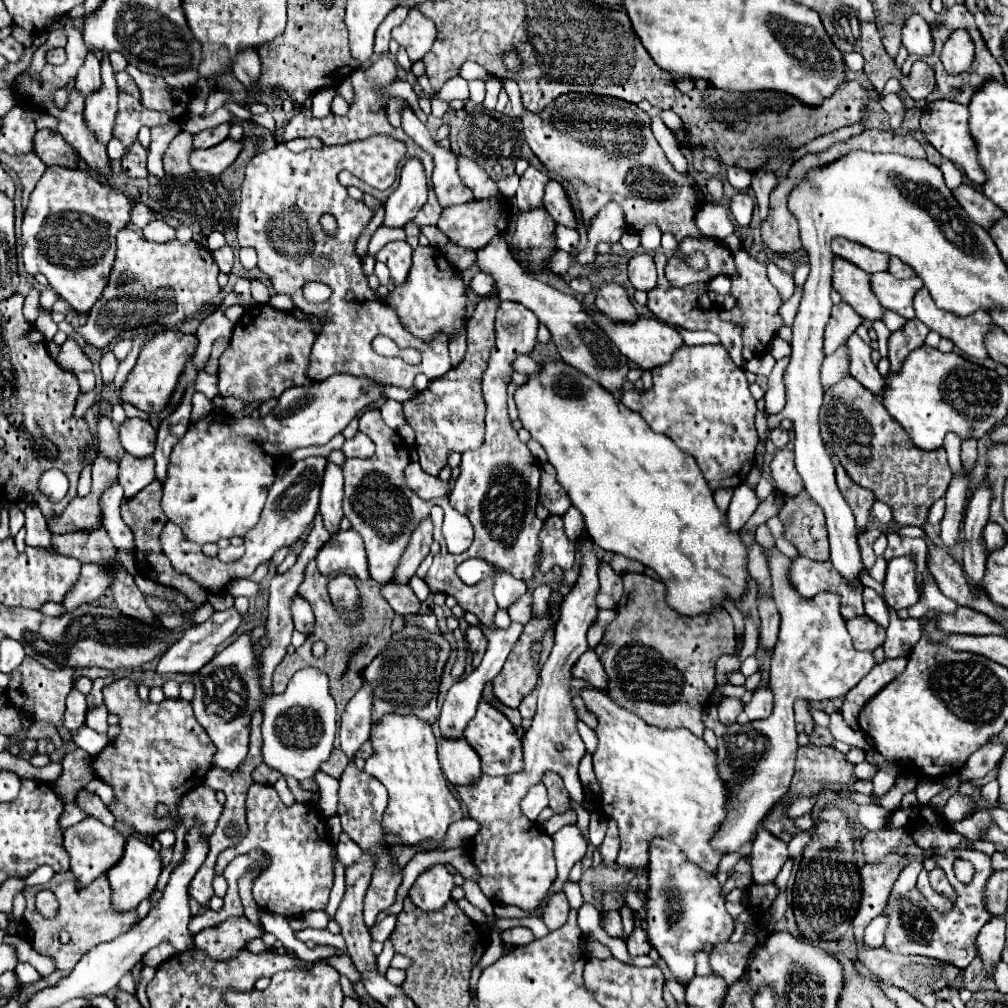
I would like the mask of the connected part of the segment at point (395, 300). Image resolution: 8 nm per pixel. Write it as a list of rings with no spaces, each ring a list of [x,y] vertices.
[[[418,246],[412,254],[412,268],[410,268],[410,274],[408,274],[408,282],[404,284],[404,288],[394,288],[392,294],[388,294],[390,298],[390,304],[392,308],[396,310],[396,314],[400,316],[400,320],[404,322],[404,326],[420,336],[420,338],[426,338],[444,330],[446,334],[452,334],[456,332],[458,328],[462,328],[464,324],[464,310],[466,310],[466,290],[464,290],[464,282],[462,282],[462,276],[460,272],[446,260],[446,256],[440,252],[440,248],[434,248],[434,246]]]

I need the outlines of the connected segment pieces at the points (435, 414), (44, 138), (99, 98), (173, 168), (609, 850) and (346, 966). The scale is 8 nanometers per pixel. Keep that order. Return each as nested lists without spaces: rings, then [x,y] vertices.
[[[486,298],[480,300],[474,314],[468,320],[468,350],[466,358],[460,366],[448,370],[438,380],[428,382],[426,390],[418,392],[412,400],[402,402],[406,422],[416,432],[416,450],[420,456],[420,466],[424,472],[438,476],[438,472],[446,466],[448,454],[476,450],[484,442],[484,414],[486,404],[480,392],[480,376],[484,372],[484,364],[488,362],[488,352],[494,344],[494,312],[498,310],[500,300]]]
[[[38,130],[34,136],[34,154],[46,164],[46,166],[66,166],[76,168],[78,156],[72,152],[72,146],[66,144],[66,140],[52,130]]]
[[[104,52],[102,88],[100,92],[96,92],[96,96],[90,96],[86,100],[84,108],[84,122],[98,142],[102,144],[110,142],[112,128],[116,124],[116,112],[118,112],[118,86],[114,80],[114,70],[108,62],[108,54]]]
[[[182,130],[176,134],[164,154],[164,172],[172,176],[190,174],[192,168],[188,164],[188,152],[192,152],[192,134]]]
[[[608,820],[608,832],[606,832],[606,838],[600,846],[602,866],[614,866],[618,850],[620,850],[620,840],[616,836],[616,824],[612,824],[612,820]]]
[[[342,954],[342,956],[332,956],[332,958],[328,958],[328,962],[342,974],[342,976],[346,976],[350,982],[362,982],[362,974],[358,972],[358,968],[354,966],[354,962],[352,962],[352,958],[348,956],[348,954]]]

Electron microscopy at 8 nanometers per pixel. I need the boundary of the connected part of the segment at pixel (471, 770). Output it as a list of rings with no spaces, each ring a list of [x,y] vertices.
[[[442,738],[438,748],[438,758],[444,776],[456,786],[468,786],[482,778],[480,758],[464,738],[460,740]]]

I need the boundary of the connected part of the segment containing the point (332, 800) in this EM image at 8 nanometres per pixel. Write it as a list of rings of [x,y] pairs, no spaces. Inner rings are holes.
[[[324,772],[316,774],[316,782],[320,788],[320,798],[318,798],[318,810],[322,814],[336,814],[338,808],[338,780],[326,776]]]

